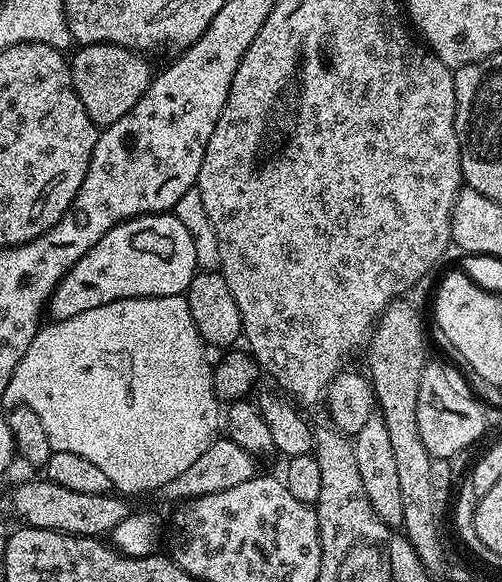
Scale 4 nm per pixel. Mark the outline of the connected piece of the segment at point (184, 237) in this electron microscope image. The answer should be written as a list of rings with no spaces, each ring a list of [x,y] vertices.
[[[151,212],[147,216],[134,216],[122,224],[116,224],[55,286],[49,295],[47,312],[53,320],[75,318],[83,310],[95,310],[95,306],[107,306],[116,300],[123,300],[127,296],[180,296],[188,293],[193,277],[197,275],[197,259],[195,258],[195,242],[193,236],[187,234],[187,226],[179,222],[179,218],[163,212]]]

